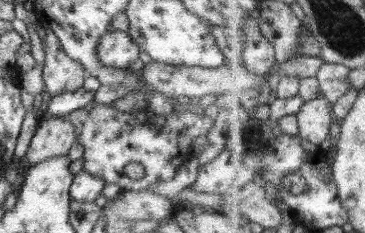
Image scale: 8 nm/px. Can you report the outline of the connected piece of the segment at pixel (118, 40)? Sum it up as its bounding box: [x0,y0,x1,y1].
[96,32,140,68]

